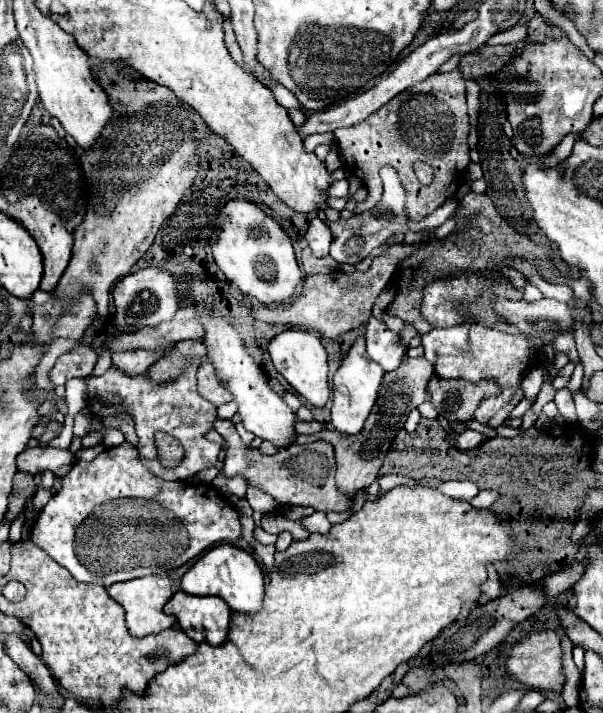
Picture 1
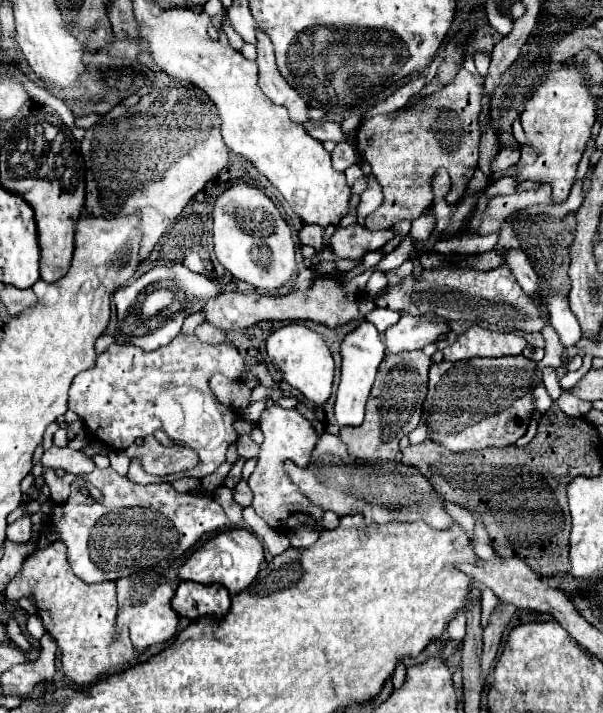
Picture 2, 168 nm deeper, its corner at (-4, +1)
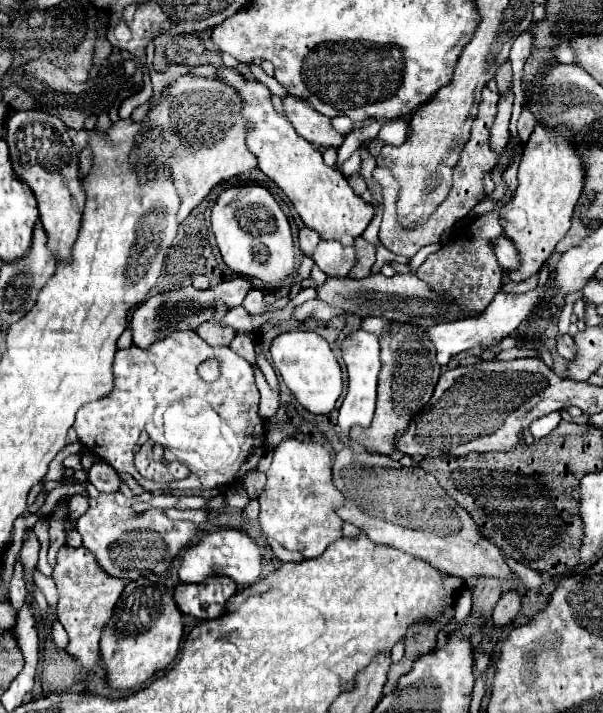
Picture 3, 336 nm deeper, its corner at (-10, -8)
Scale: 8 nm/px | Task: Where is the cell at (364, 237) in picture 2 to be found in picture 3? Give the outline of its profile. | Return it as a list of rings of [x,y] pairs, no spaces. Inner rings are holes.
[[[321,240],[319,246],[311,252],[311,258],[327,276],[345,278],[355,264],[355,248],[341,246],[339,242]]]

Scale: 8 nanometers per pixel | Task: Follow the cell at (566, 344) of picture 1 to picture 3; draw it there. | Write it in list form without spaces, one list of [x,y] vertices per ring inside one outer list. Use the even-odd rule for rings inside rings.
[[[495,238],[495,256],[505,270],[515,270],[519,266],[519,252],[509,238]]]

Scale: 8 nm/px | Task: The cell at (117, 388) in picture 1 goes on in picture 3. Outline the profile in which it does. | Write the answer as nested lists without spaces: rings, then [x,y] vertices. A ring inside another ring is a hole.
[[[175,330],[175,332],[171,332],[167,338],[163,338],[163,340],[159,340],[159,342],[153,342],[147,350],[137,348],[137,346],[131,346],[131,348],[125,348],[125,350],[117,350],[115,364],[113,364],[113,372],[115,372],[115,388],[113,388],[113,392],[111,392],[109,396],[101,398],[101,400],[97,400],[97,402],[91,402],[91,404],[83,406],[83,408],[77,412],[77,420],[75,420],[73,428],[75,428],[75,432],[77,432],[79,440],[81,440],[81,444],[83,444],[85,448],[89,448],[93,454],[97,454],[101,460],[109,462],[117,472],[125,472],[125,474],[135,476],[137,482],[139,482],[145,490],[153,492],[153,490],[157,490],[157,488],[161,488],[161,490],[207,490],[207,488],[217,488],[217,486],[229,486],[231,482],[243,480],[249,472],[253,472],[253,470],[257,468],[261,456],[265,454],[265,432],[267,432],[265,420],[259,416],[259,390],[257,390],[257,386],[255,386],[255,378],[253,378],[253,368],[251,368],[251,364],[249,364],[247,360],[243,360],[239,354],[235,354],[231,348],[213,348],[213,346],[207,346],[207,342],[203,342],[203,338],[199,338],[199,334],[193,332],[193,330],[185,330],[185,332]],[[205,360],[217,360],[217,362],[219,362],[219,378],[217,378],[217,382],[203,382],[203,378],[199,376],[197,366],[203,364]],[[141,432],[147,432],[151,440],[161,442],[163,448],[165,448],[165,452],[167,452],[167,458],[179,460],[181,464],[185,464],[185,466],[189,468],[191,474],[189,474],[185,480],[175,480],[175,482],[167,482],[167,484],[149,482],[149,480],[141,478],[141,474],[139,474],[137,468],[133,466],[133,442],[139,440]]]

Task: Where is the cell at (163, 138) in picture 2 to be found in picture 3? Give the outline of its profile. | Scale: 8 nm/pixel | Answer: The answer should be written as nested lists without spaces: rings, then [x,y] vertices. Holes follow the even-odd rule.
[[[181,76],[171,84],[169,96],[153,112],[153,132],[139,138],[133,162],[143,170],[151,158],[169,164],[175,178],[175,188],[181,194],[179,222],[221,182],[231,180],[241,172],[257,168],[257,158],[247,150],[247,124],[241,118],[243,100],[235,88],[209,78]]]

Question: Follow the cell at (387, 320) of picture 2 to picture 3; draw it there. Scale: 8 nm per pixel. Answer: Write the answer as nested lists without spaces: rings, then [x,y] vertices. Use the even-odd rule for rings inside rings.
[[[365,318],[363,322],[361,322],[361,328],[363,330],[369,330],[369,332],[373,332],[373,334],[381,334],[383,332],[383,328],[387,326],[387,320],[383,320],[383,318]]]

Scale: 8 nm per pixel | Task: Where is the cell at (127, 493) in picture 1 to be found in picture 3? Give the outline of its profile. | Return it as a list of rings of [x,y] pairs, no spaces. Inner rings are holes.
[[[99,494],[97,506],[91,506],[77,520],[77,530],[83,538],[83,546],[91,550],[97,556],[99,566],[115,578],[137,580],[143,570],[155,570],[157,564],[169,564],[189,540],[201,534],[193,522],[169,520],[157,508],[147,510],[141,518],[133,518],[133,510],[127,506],[117,506],[113,498],[113,494]]]

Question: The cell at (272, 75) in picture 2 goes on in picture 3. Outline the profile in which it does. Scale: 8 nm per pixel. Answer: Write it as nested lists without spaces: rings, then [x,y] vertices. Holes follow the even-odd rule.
[[[293,96],[283,98],[283,108],[285,108],[287,120],[293,124],[293,128],[297,130],[299,136],[303,136],[305,140],[313,142],[315,146],[339,150],[339,146],[343,144],[345,136],[339,134],[331,126],[331,120],[327,120],[327,116],[317,112],[307,102],[295,100]]]

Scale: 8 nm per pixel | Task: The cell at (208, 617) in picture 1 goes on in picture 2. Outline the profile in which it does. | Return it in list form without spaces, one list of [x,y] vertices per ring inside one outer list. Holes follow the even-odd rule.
[[[183,581],[171,601],[179,617],[199,621],[201,617],[221,619],[231,605],[231,595],[221,585],[197,585]]]

